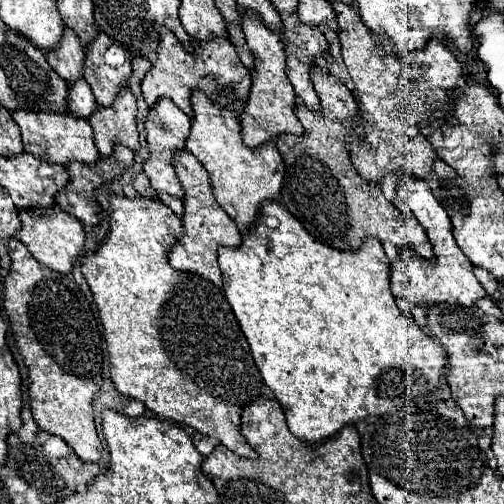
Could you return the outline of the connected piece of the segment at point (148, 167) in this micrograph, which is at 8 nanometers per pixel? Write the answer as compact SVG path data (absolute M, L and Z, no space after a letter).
M160 97L154 103L154 107L150 107L150 111L144 119L144 127L146 127L146 141L148 141L148 151L150 151L148 159L144 159L144 163L142 163L144 173L148 175L148 179L156 191L166 191L172 197L184 199L184 191L182 191L178 177L172 169L172 153L174 153L174 149L184 149L184 141L190 133L188 115L182 113L168 97Z

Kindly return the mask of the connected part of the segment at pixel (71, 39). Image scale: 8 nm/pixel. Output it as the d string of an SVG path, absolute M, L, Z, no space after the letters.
M66 27L62 41L58 43L58 47L54 51L46 53L46 59L48 59L50 67L56 73L60 73L60 77L64 77L68 83L74 83L76 79L82 77L84 45L82 45L80 37L76 37L76 33Z

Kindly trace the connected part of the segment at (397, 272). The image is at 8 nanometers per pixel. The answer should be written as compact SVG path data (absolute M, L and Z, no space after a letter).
M400 173L398 185L396 185L396 195L414 213L414 217L424 227L424 231L426 231L426 235L428 235L428 239L432 243L434 261L428 261L428 259L420 257L410 247L400 249L398 261L392 263L392 267L390 267L392 269L392 273L390 273L390 285L392 285L394 297L396 299L406 297L406 299L410 299L414 303L422 303L422 305L444 303L444 301L458 303L458 305L466 305L466 307L474 305L476 299L480 299L480 297L486 295L486 291L478 283L478 279L474 277L470 259L456 245L454 235L452 235L450 219L448 219L444 207L432 195L428 183L424 179L418 179L418 177L410 175L410 173Z

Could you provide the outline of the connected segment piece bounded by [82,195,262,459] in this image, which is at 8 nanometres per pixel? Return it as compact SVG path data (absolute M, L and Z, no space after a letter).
M110 195L110 231L100 247L82 259L82 275L92 291L110 357L110 379L128 399L138 399L150 413L196 429L218 439L236 455L246 459L258 453L240 435L240 409L260 395L262 377L252 361L248 341L224 299L224 293L204 277L178 273L170 267L166 253L182 235L182 221L158 199Z

